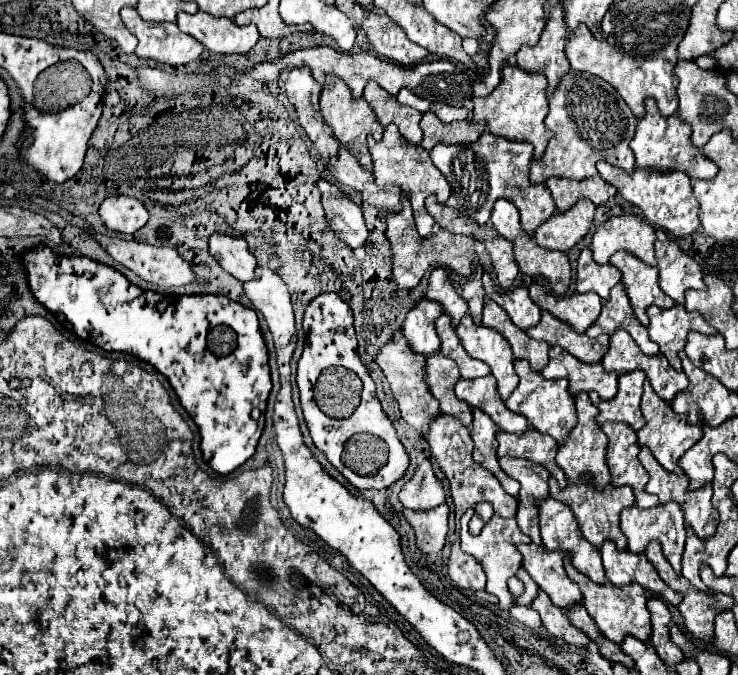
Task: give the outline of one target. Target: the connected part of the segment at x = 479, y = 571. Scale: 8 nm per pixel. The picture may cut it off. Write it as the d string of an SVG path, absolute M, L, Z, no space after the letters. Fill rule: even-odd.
M459 540L452 545L447 566L449 566L449 576L455 586L473 591L485 589L486 575L481 564L473 556L461 550Z

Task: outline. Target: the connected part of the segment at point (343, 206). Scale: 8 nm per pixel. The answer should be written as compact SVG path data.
M319 178L317 182L321 194L323 194L323 208L327 214L327 222L333 228L333 232L347 242L349 248L359 248L367 240L367 226L361 214L361 208L335 184L327 182L325 178Z

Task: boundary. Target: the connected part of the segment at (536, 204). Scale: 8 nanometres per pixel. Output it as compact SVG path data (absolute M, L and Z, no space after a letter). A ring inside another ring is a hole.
M483 132L473 144L437 144L431 150L431 158L451 184L451 196L445 204L457 208L461 216L477 220L481 226L487 224L497 198L507 198L519 208L521 226L529 234L555 212L555 202L547 186L531 184L529 180L529 162L533 158L533 144L529 142L513 142Z

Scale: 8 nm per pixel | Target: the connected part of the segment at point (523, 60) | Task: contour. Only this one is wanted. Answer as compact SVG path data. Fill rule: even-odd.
M557 4L549 10L541 40L535 46L521 46L515 54L517 66L521 66L527 72L543 72L547 76L547 92L553 92L557 80L565 72L569 72L569 60L563 52L567 40L567 26L563 18L563 6Z

